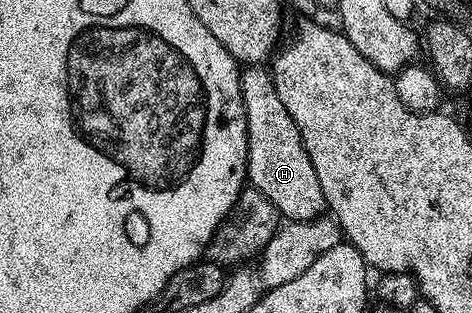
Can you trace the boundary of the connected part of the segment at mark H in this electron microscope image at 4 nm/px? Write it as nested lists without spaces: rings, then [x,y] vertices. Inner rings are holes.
[[[262,64],[247,65],[240,73],[240,92],[248,128],[246,177],[249,185],[259,190],[283,219],[310,222],[323,217],[326,201],[324,192],[320,192],[316,168],[312,168],[300,132],[276,93],[273,73]]]

